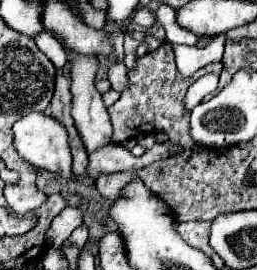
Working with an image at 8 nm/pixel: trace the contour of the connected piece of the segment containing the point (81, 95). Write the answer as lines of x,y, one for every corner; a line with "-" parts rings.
66,49
66,55
68,55
68,63
70,63
70,89
72,89
72,111
70,113
72,113
74,125
84,141
86,151
92,153
104,145
110,145
110,137
112,137
110,115
94,85
94,79
98,73
98,57
82,57
78,53
70,53
68,49

